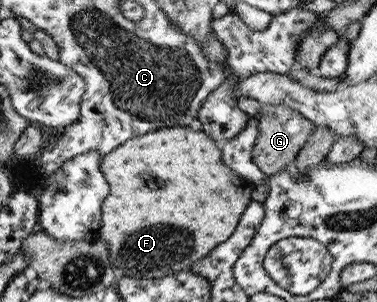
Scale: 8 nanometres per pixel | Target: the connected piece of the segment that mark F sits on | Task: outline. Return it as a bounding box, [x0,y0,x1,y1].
[99,125,256,279]

